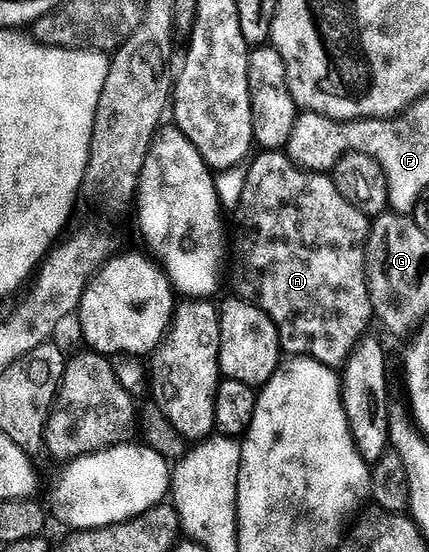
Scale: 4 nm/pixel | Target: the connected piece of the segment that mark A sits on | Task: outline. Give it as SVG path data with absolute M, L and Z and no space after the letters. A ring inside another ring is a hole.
M283 150L259 152L256 160L253 158L247 164L244 177L245 187L242 189L241 201L234 208L236 214L236 232L230 235L230 271L232 267L232 283L236 286L235 294L263 309L274 321L280 338L280 350L288 357L307 357L317 359L322 365L333 369L343 368L353 349L360 344L361 339L369 334L368 326L374 323L370 289L368 288L368 233L370 230L369 216L362 214L334 185L331 174L304 171L296 166Z

